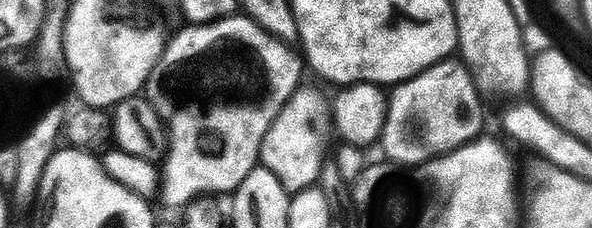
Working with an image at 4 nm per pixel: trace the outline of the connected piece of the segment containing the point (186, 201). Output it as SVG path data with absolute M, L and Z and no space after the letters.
M233 16L223 18L217 22L210 24L202 24L201 26L193 26L191 24L183 27L176 35L167 39L162 56L158 60L158 64L154 68L154 72L148 77L148 83L143 88L143 93L148 94L148 102L156 109L156 114L162 121L168 125L168 155L164 158L164 166L162 162L162 173L160 175L160 188L158 191L158 199L168 210L177 210L183 212L187 210L191 202L205 196L225 196L231 195L242 184L242 180L246 180L246 176L250 176L250 172L255 170L260 162L260 149L262 148L262 140L266 140L266 132L270 132L270 128L274 124L274 120L278 120L278 116L282 112L282 108L286 108L286 104L290 100L290 96L294 96L294 92L299 90L302 85L304 70L306 74L306 66L302 61L301 55L296 54L289 43L278 40L270 32L266 32L255 22L253 18L247 16Z

